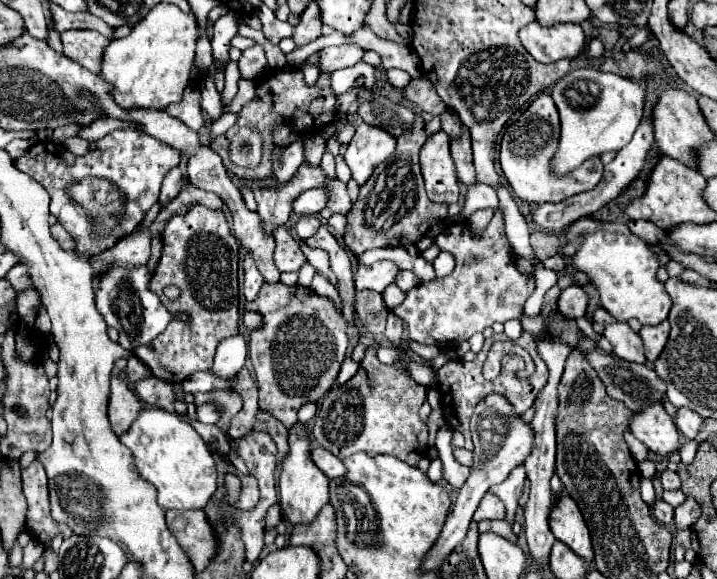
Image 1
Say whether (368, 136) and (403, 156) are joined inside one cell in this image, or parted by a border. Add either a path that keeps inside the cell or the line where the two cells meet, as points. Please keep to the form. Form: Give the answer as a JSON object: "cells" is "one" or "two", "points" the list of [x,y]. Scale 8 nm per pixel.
{"cells":"two","points":[[360,187],[366,184],[366,181],[371,177],[371,174],[373,174],[379,164],[382,164],[389,156],[393,155],[397,139]]}

